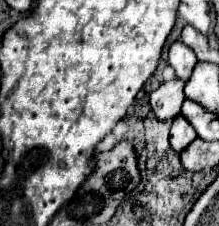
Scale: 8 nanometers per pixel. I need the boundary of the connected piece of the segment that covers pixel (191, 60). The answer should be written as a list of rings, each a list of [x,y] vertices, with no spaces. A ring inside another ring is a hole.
[[[173,42],[169,48],[169,64],[175,68],[177,78],[189,80],[197,64],[197,58],[189,46],[185,46],[183,42]]]

